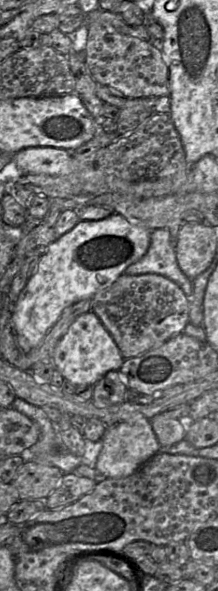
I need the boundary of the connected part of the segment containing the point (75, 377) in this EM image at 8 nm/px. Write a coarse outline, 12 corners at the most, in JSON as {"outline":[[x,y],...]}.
{"outline":[[93,311],[54,348],[54,370],[75,386],[124,362]]}

